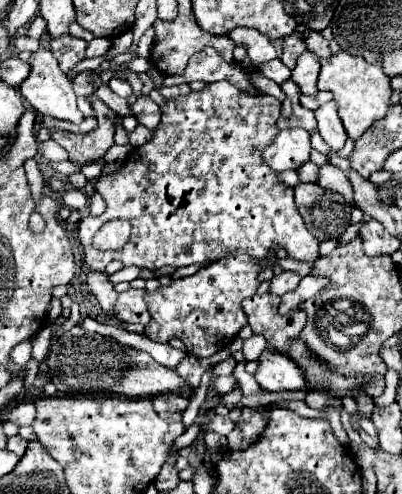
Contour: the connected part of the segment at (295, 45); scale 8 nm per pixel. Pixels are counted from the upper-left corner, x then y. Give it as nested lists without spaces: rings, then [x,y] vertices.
[[[298,26],[298,30],[290,36],[284,38],[284,54],[282,54],[282,62],[288,66],[288,68],[294,68],[296,64],[296,58],[306,52],[306,44],[302,40],[302,32],[306,30],[306,26]]]

